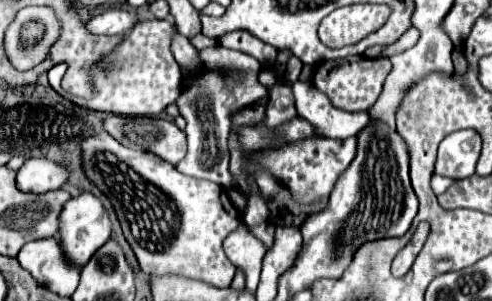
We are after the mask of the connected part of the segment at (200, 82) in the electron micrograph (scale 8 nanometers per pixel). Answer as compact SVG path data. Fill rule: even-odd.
M209 47L209 49L199 51L199 55L205 63L205 73L199 75L197 79L187 79L183 93L177 99L179 113L187 121L185 135L187 135L187 145L189 145L187 157L177 165L177 169L183 175L207 179L225 189L231 189L233 177L229 171L229 147L227 147L229 131L225 131L225 117L231 117L239 109L253 105L255 101L267 97L267 93L259 89L251 89L251 75L257 75L257 69L259 69L259 61L255 57L241 53L241 51L227 49L227 47ZM235 67L245 73L243 81L239 83L229 81L221 73L223 69L235 69Z

